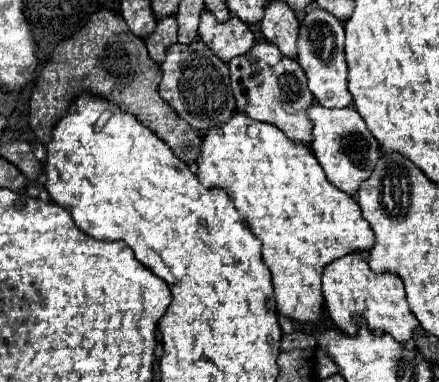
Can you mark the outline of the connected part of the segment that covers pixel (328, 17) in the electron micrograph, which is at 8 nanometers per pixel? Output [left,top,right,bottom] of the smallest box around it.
[298,8,352,108]

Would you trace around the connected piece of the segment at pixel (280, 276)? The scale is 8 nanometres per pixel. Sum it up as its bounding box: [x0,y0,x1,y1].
[194,112,374,326]

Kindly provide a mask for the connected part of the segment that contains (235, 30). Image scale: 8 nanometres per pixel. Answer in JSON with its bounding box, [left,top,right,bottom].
[200,10,256,62]

